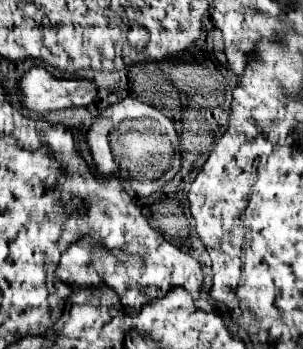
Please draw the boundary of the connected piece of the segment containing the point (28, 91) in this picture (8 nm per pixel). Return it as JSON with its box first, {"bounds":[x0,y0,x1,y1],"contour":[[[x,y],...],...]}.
{"bounds":[18,67,96,113],"contour":[[[32,67],[18,79],[20,105],[28,111],[50,113],[68,107],[86,107],[96,97],[96,85],[86,79],[56,79],[42,67]]]}

